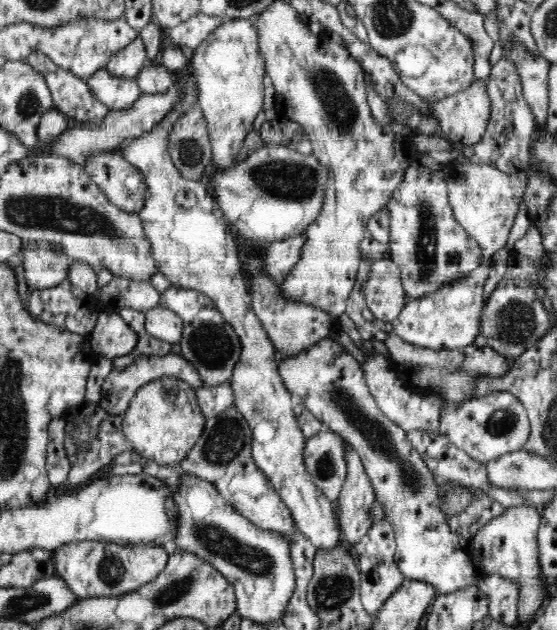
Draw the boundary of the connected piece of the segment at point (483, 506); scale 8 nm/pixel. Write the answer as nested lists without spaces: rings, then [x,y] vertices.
[[[476,489],[474,493],[471,503],[461,513],[452,514],[447,520],[450,531],[464,540],[472,540],[479,528],[492,517],[500,516],[505,508],[482,489]]]

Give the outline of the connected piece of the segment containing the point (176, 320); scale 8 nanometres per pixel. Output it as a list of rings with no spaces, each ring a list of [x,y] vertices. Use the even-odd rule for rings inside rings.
[[[158,304],[145,312],[145,330],[149,336],[177,345],[182,339],[183,321],[175,312]]]

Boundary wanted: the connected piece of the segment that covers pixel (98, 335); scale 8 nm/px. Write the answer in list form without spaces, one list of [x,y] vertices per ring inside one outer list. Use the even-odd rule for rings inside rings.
[[[116,310],[98,312],[98,321],[94,331],[88,335],[92,351],[97,356],[113,360],[120,356],[131,354],[138,344],[138,335]]]

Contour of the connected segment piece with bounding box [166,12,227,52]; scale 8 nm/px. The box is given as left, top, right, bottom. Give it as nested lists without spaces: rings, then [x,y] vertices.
[[[200,12],[186,22],[166,31],[166,41],[171,46],[179,46],[193,51],[208,35],[224,21],[224,17],[211,17]]]

